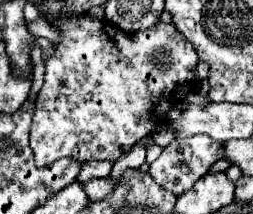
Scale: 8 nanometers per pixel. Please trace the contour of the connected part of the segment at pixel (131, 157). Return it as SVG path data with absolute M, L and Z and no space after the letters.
M151 135L141 139L129 153L122 155L113 165L109 181L118 186L124 171L129 167L131 169L139 168L146 161L147 147L150 142L154 142Z

